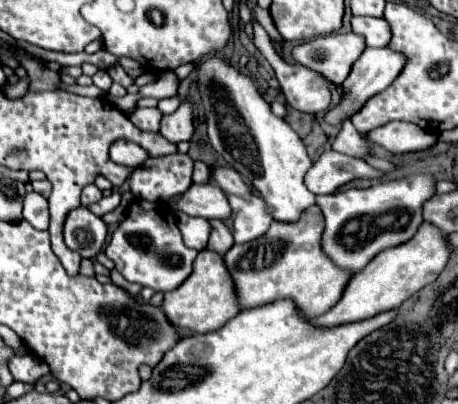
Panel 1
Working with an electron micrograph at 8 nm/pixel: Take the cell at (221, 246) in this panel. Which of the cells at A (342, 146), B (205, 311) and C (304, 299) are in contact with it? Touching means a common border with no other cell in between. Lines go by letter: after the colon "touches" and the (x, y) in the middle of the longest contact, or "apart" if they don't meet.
A: apart
B: touches (215, 250)
C: touches (229, 248)

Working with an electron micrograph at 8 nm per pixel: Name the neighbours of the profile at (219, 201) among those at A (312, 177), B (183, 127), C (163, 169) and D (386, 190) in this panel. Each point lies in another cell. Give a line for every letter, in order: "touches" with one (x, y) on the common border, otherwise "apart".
A: apart
B: apart
C: touches (186, 189)
D: apart

